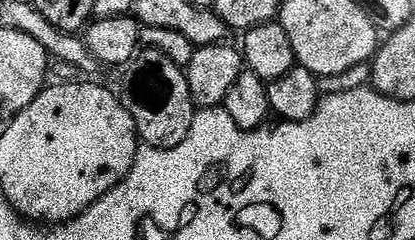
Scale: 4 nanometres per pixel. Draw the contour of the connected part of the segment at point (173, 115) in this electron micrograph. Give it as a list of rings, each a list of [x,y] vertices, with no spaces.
[[[143,50],[122,72],[121,99],[125,110],[133,118],[140,141],[148,148],[181,146],[181,142],[185,142],[185,134],[189,134],[189,126],[193,126],[197,111],[187,85],[186,71],[169,62],[165,54]]]

